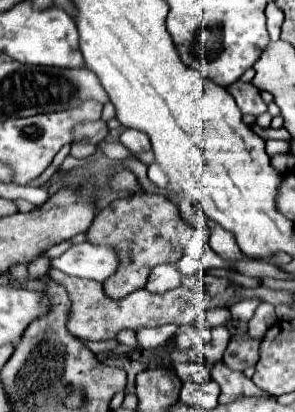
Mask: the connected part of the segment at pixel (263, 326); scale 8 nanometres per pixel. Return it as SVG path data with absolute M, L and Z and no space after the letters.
M262 304L248 322L248 334L252 338L262 336L268 330L268 326L272 326L272 308L268 308L268 304Z

